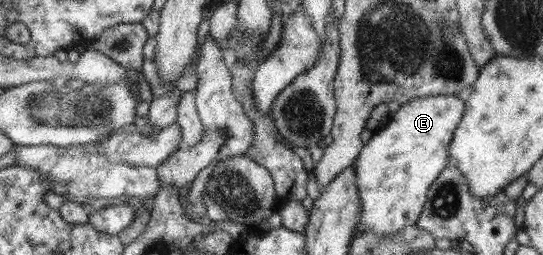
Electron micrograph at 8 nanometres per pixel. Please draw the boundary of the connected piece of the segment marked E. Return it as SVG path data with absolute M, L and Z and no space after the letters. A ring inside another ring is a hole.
M435 95L425 98L413 98L405 104L401 104L400 108L390 117L390 121L387 126L383 129L374 133L374 135L363 145L361 148L361 153L354 160L354 172L356 177L357 191L359 199L361 200L361 214L360 214L360 231L372 233L377 239L385 239L386 237L391 237L393 234L398 234L405 230L405 228L416 225L419 221L419 216L422 209L427 203L427 192L431 187L431 184L439 177L439 174L448 166L448 152L449 143L453 139L453 133L461 121L463 116L463 111L465 110L464 99L458 97L457 95Z

